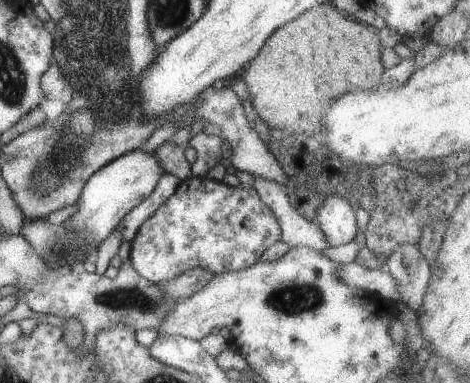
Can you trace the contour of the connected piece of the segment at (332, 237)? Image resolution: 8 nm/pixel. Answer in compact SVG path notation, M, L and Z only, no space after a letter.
M333 195L318 208L315 223L324 232L330 246L339 246L355 239L358 229L355 214L350 202Z

